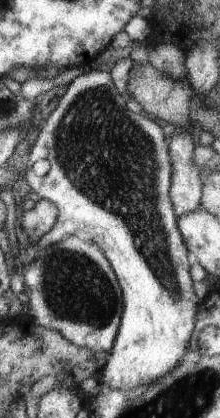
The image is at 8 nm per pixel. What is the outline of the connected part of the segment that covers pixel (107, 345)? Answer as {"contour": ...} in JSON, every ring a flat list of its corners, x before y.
{"contour":[[71,235,66,236,63,240,61,240,61,242,57,242,57,244,47,246,47,248,40,251,37,258,29,264,23,265,23,280,24,290,27,290,27,298,29,298,29,300,25,303,29,306,28,316,33,318,37,324,61,333,61,336,64,336,69,342,80,347,89,348,89,350,94,353,103,351,109,354,111,352,111,348,113,348,113,344,115,344,115,337,117,336,119,330,120,318,124,307,123,296,120,284,113,272,113,269,111,268,111,265,109,264,109,261,107,260,107,257,103,254,101,248,99,248,94,242,91,242,90,240,81,240,81,237]]}

